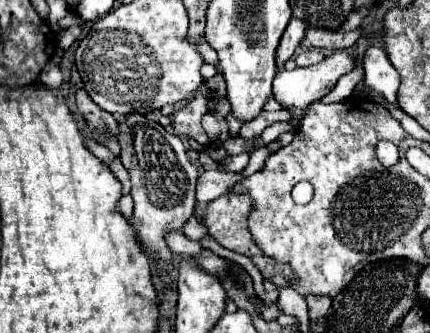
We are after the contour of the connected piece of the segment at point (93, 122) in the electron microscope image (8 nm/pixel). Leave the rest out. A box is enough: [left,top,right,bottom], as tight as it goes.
[76,88,120,156]

